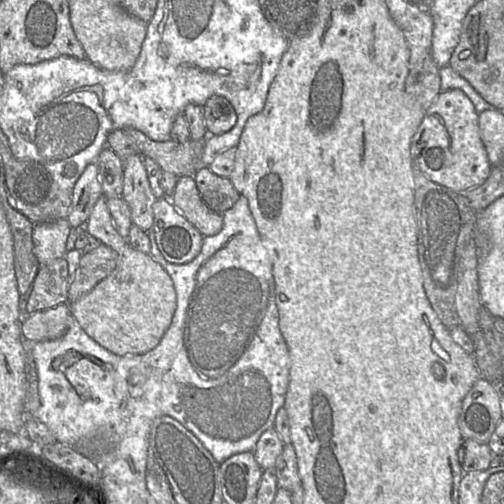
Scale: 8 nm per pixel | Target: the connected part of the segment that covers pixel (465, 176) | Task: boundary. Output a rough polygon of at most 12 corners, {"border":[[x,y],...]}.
{"border":[[441,91],[411,143],[413,163],[457,193],[492,164],[479,112]]}

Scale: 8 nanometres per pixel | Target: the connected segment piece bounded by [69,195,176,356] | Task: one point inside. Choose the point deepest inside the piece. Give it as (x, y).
(127, 313)

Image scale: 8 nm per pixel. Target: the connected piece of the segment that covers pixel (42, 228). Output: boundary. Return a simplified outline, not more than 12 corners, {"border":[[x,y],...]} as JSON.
{"border":[[67,219],[34,225],[39,265],[65,257]]}

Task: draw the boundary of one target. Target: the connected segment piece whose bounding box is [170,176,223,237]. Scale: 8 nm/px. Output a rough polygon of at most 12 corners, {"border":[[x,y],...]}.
{"border":[[193,176],[180,177],[171,202],[205,237],[223,214],[203,201]]}

